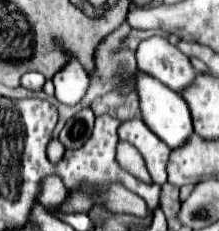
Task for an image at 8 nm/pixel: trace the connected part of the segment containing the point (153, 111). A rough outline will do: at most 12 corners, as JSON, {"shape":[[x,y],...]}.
{"shape":[[138,72],[146,126],[170,150],[194,134],[186,100]]}

